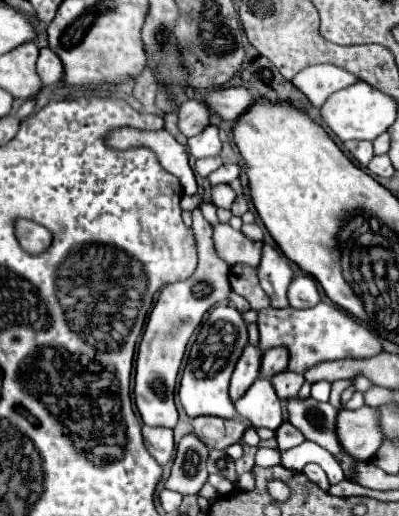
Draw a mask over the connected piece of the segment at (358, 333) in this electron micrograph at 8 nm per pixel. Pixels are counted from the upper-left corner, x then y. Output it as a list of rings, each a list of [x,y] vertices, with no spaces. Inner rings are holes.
[[[318,303],[316,307],[310,307],[310,309],[268,307],[258,313],[258,329],[260,329],[262,349],[270,349],[278,345],[288,347],[290,351],[288,371],[294,371],[294,373],[304,373],[304,367],[312,367],[316,361],[322,361],[322,355],[324,355],[324,361],[332,361],[342,357],[354,357],[354,359],[374,357],[376,353],[382,351],[382,343],[380,343],[382,339],[376,335],[374,329],[368,327],[364,321],[352,315],[346,315],[336,305],[326,305],[326,303]],[[326,353],[332,359],[326,359]]]

